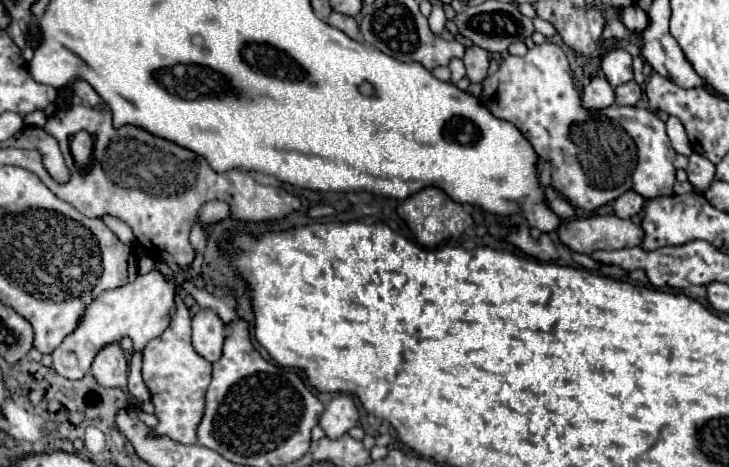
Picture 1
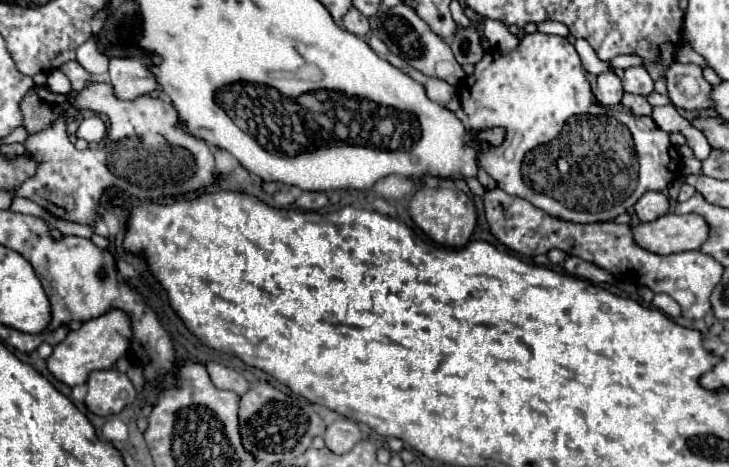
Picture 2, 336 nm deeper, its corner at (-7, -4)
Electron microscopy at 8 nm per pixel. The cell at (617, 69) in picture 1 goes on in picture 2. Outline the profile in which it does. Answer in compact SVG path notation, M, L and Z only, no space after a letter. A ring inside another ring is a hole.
M642 66L628 68L622 78L622 84L624 84L624 92L630 92L630 94L648 96L650 92L654 92L654 80Z

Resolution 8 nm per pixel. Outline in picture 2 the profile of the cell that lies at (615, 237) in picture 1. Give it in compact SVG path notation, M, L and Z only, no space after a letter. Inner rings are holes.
M668 212L654 222L634 226L636 244L656 254L674 254L686 250L700 250L708 240L710 226L700 214L678 216Z

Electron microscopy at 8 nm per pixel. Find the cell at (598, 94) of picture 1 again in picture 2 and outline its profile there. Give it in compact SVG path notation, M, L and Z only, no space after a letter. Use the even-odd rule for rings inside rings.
M606 72L598 76L598 86L596 86L596 98L602 106L614 106L620 104L622 100L622 80L614 72Z

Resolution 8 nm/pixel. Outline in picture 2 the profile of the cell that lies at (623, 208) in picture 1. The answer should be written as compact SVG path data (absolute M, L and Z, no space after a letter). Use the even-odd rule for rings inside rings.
M648 192L636 202L634 210L640 222L652 222L670 210L670 202L662 192Z

